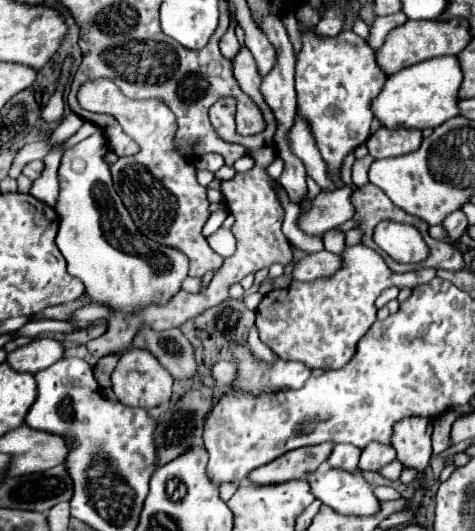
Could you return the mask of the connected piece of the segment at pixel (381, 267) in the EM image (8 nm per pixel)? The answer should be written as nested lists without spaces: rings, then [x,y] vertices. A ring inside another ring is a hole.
[[[354,245],[346,247],[342,251],[344,267],[338,271],[338,275],[332,275],[328,279],[316,279],[316,281],[292,281],[286,289],[272,289],[264,299],[260,301],[256,309],[256,329],[260,339],[284,361],[300,361],[310,369],[340,369],[344,367],[358,347],[358,341],[368,333],[372,323],[376,321],[376,305],[374,301],[378,295],[388,287],[413,289],[418,285],[430,283],[436,277],[436,271],[412,271],[412,273],[394,273],[384,263],[384,259],[370,247]]]

